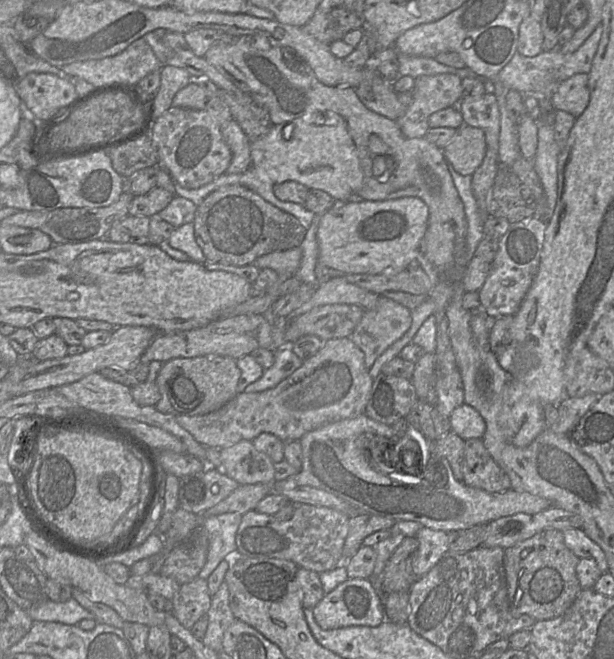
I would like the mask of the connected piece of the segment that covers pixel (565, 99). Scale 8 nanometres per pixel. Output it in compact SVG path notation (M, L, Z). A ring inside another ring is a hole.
M578 73L561 84L552 97L552 104L579 118L587 110L590 100L589 74Z

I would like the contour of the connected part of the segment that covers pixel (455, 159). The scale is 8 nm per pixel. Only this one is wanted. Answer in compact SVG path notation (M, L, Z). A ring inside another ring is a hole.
M463 125L452 140L443 149L444 156L456 172L473 176L481 166L488 145L486 135L481 128Z

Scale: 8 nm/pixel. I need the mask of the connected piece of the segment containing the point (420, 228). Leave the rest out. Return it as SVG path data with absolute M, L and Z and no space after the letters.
M402 197L385 201L351 199L336 203L319 216L317 229L318 263L347 274L395 274L407 269L409 263L419 255L429 219L429 208L418 197Z

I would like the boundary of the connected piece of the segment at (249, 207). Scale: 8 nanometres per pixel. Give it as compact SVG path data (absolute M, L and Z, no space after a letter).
M238 184L223 186L210 193L197 206L193 224L195 240L206 260L237 267L252 264L270 252L299 247L307 231L296 217Z

